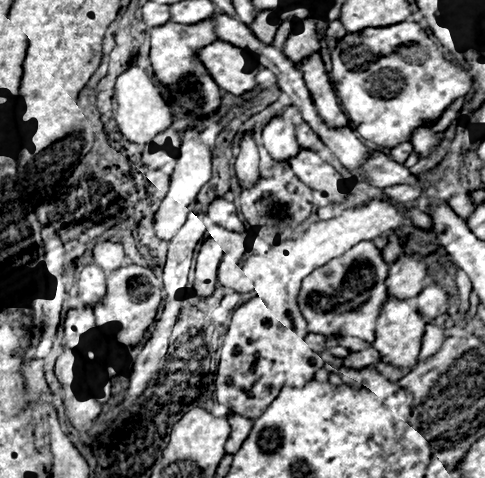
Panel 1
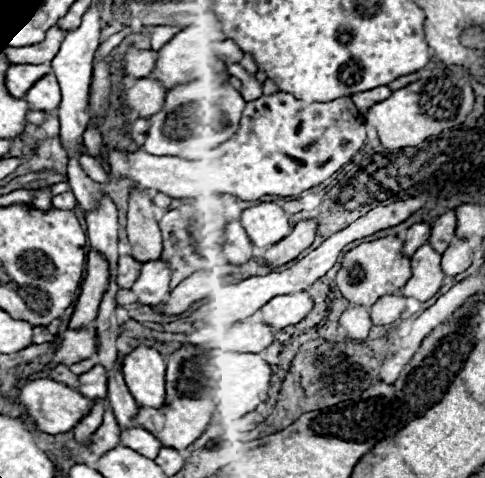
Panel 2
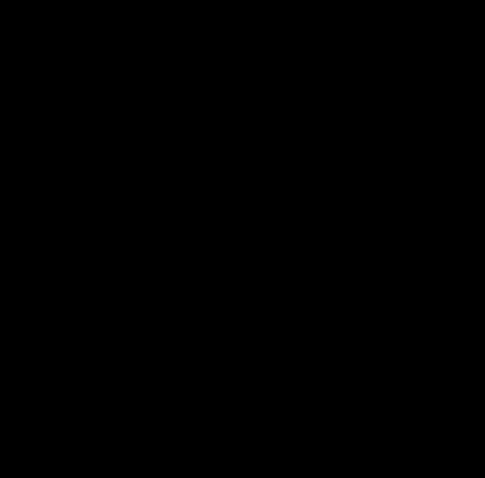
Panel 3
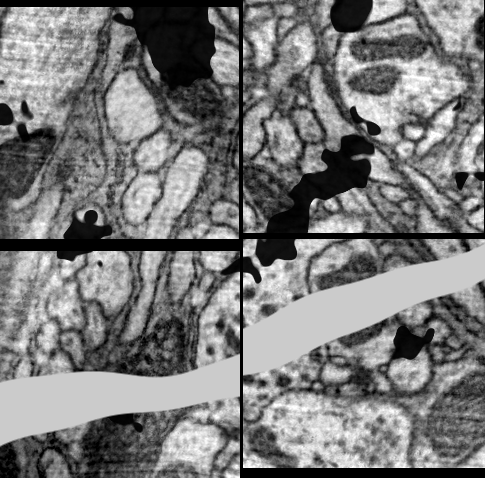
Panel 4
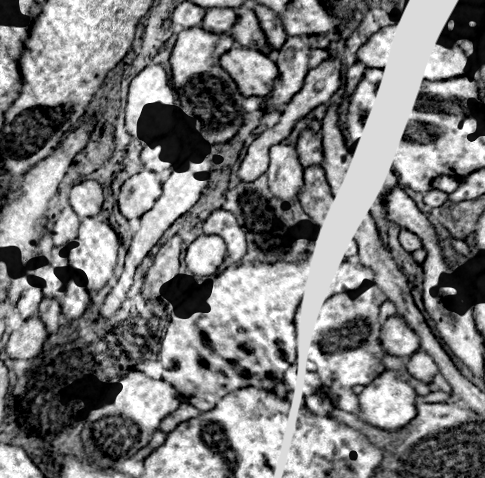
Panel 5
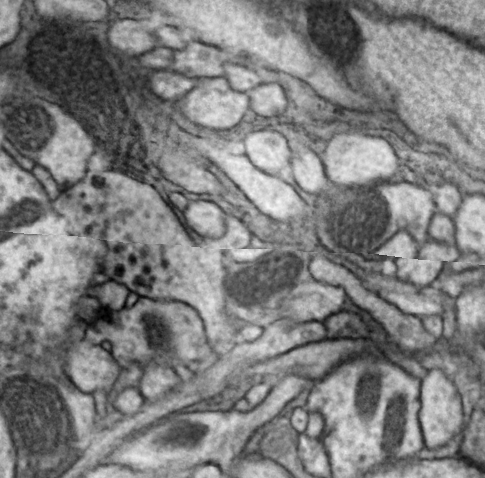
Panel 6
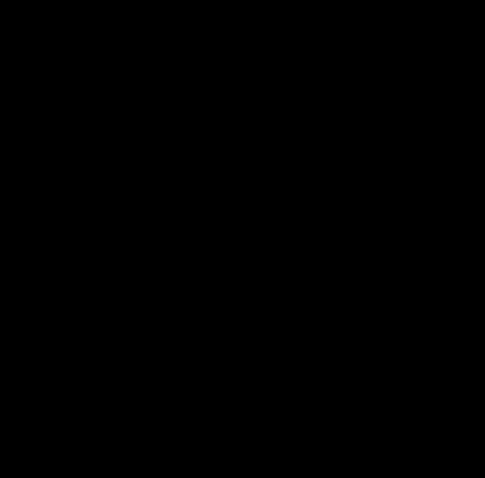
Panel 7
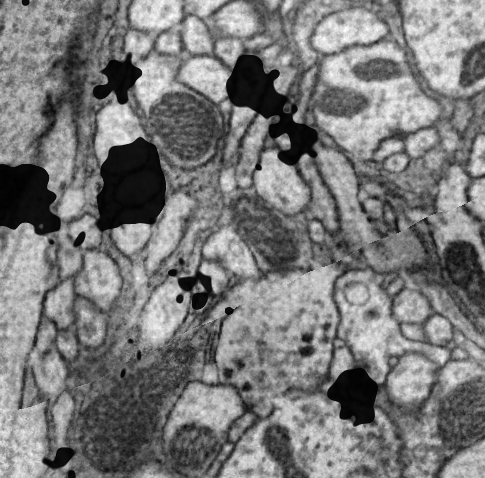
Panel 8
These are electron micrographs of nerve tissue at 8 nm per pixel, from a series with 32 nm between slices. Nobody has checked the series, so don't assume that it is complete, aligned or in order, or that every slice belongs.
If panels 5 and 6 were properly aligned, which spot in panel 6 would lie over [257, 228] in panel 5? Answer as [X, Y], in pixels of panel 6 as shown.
[262, 274]

